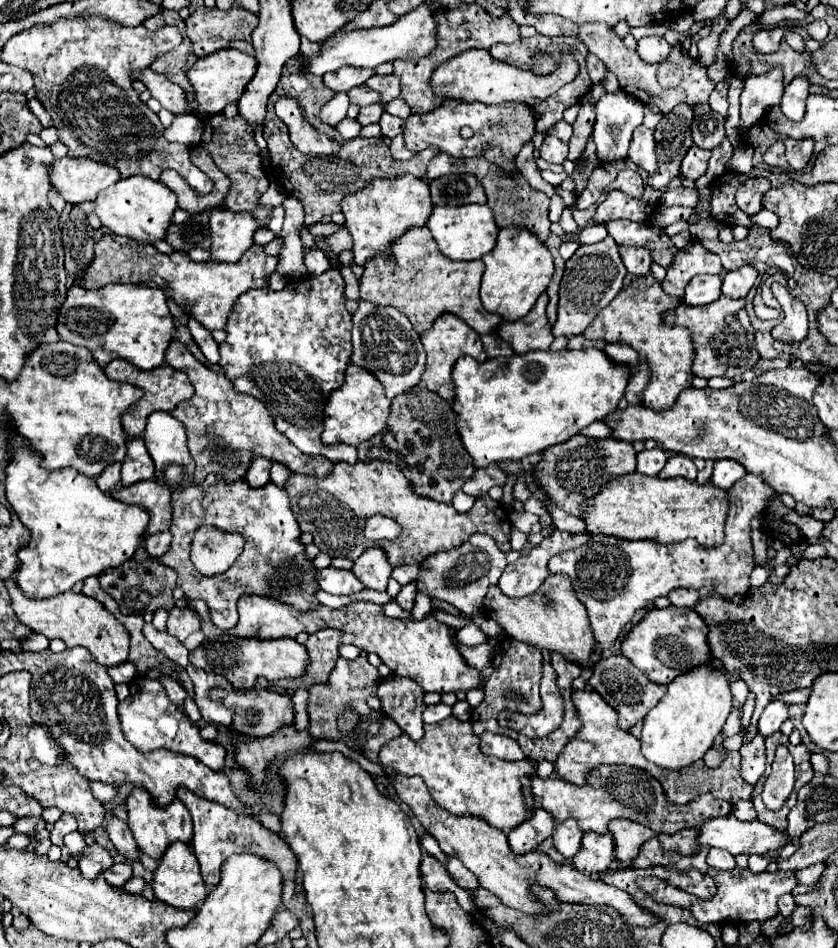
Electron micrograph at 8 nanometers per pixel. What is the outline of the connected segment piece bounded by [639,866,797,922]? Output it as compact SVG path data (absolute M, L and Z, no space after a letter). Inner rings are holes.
M735 866L733 870L713 870L713 878L717 884L717 894L711 900L699 900L697 896L683 892L675 886L669 886L667 882L661 882L657 878L653 880L639 880L639 886L645 888L655 900L665 902L665 904L673 904L673 906L681 906L693 912L693 916L699 922L751 922L751 920L769 920L773 916L777 916L777 900L791 892L797 886L795 874L791 870L787 872L761 872L761 874L753 874L749 868L739 868Z

